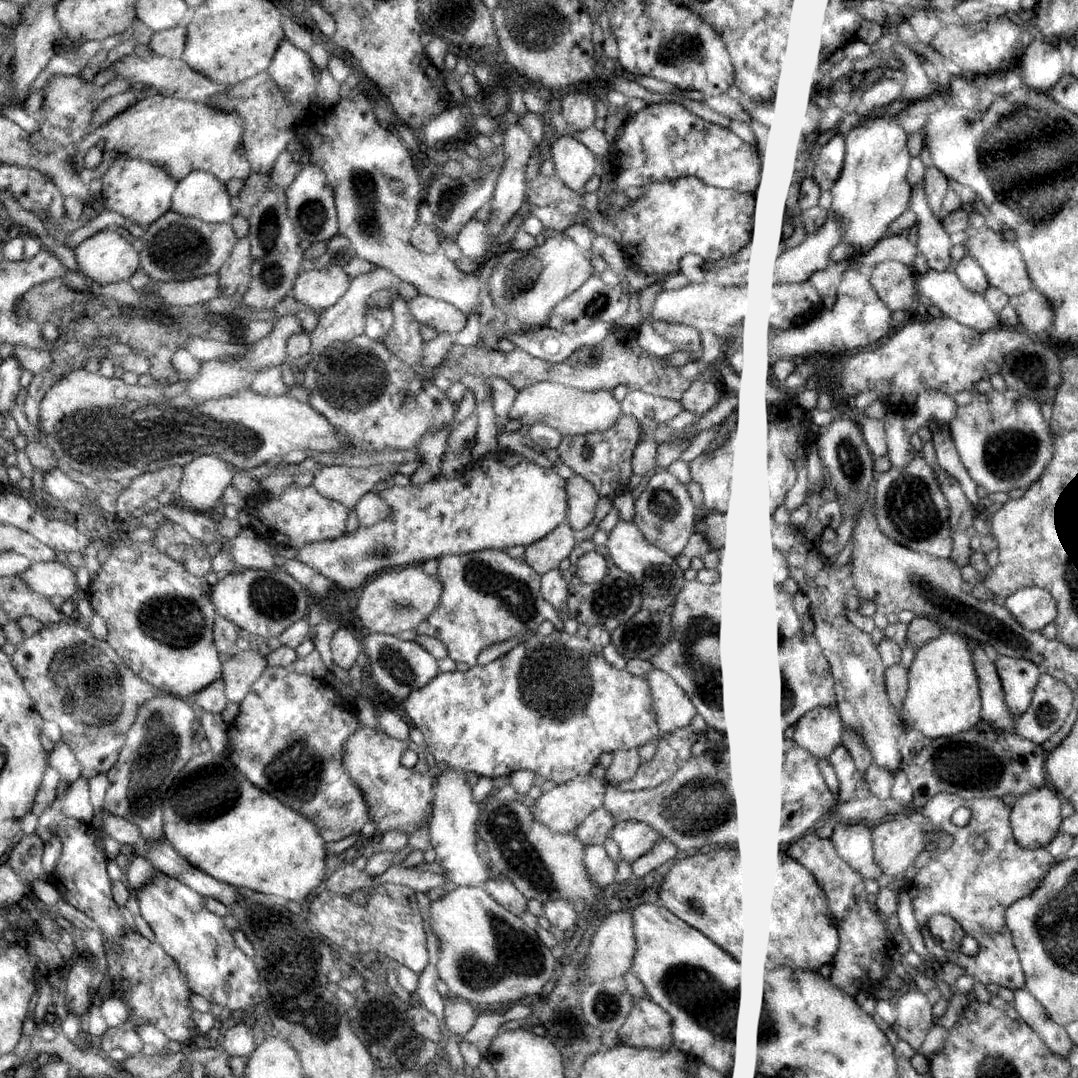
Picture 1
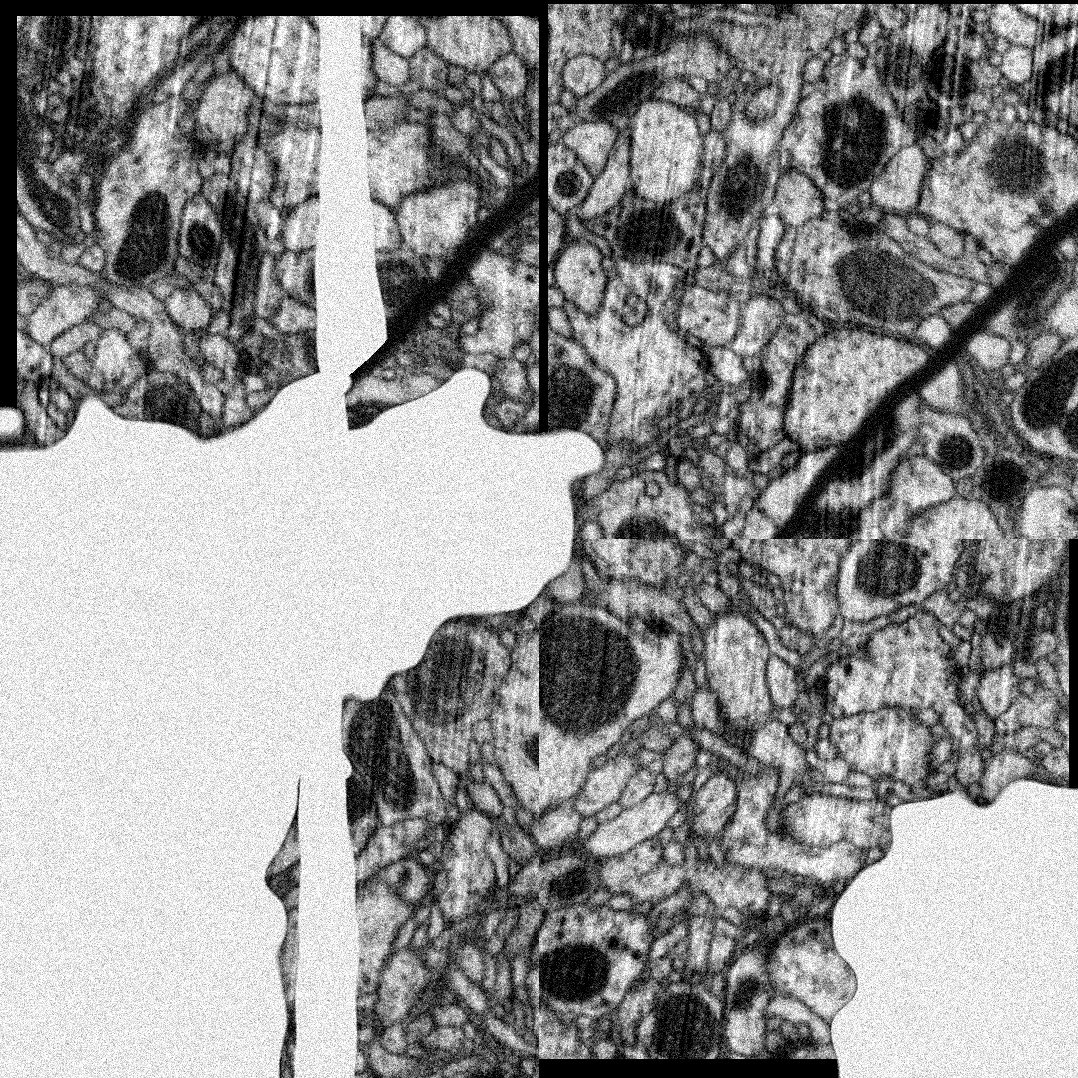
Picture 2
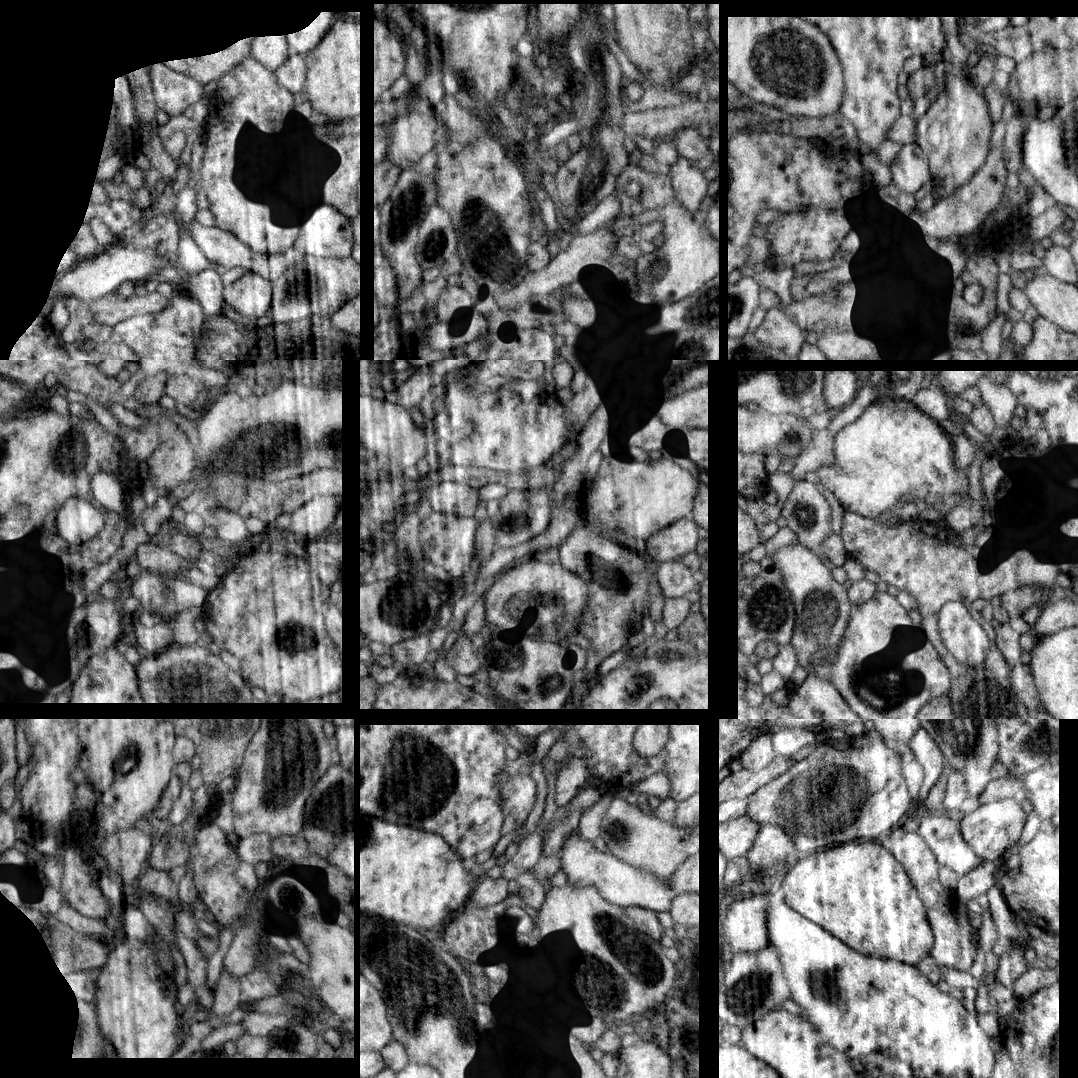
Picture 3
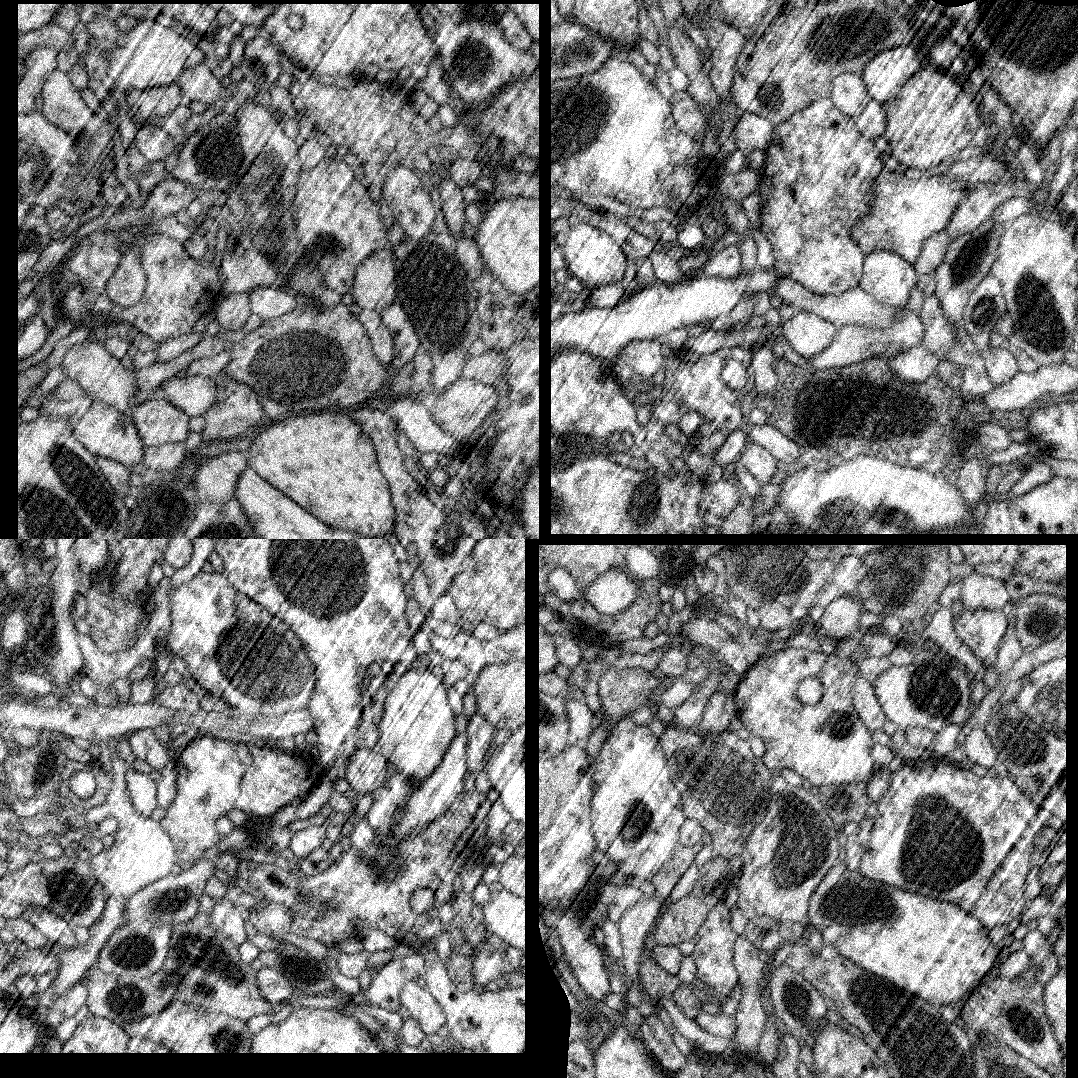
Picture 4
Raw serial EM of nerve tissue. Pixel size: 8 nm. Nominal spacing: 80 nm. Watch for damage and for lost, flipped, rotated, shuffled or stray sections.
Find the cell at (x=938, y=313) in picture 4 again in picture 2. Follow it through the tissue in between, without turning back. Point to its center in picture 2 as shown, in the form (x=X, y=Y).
(x=267, y=293)

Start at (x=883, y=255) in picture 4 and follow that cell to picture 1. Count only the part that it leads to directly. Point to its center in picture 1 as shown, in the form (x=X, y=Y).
(x=199, y=196)

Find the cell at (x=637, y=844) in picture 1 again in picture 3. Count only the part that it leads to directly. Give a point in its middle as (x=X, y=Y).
(x=734, y=839)

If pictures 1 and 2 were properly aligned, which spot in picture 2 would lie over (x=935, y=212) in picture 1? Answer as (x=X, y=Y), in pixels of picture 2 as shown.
(x=682, y=732)

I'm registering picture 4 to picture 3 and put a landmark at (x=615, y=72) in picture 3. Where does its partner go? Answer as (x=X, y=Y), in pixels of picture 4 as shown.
(x=74, y=670)

